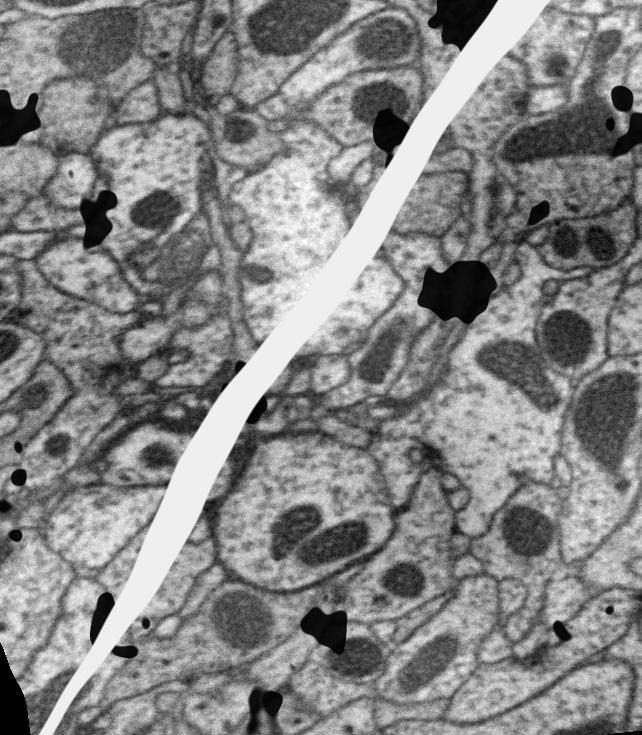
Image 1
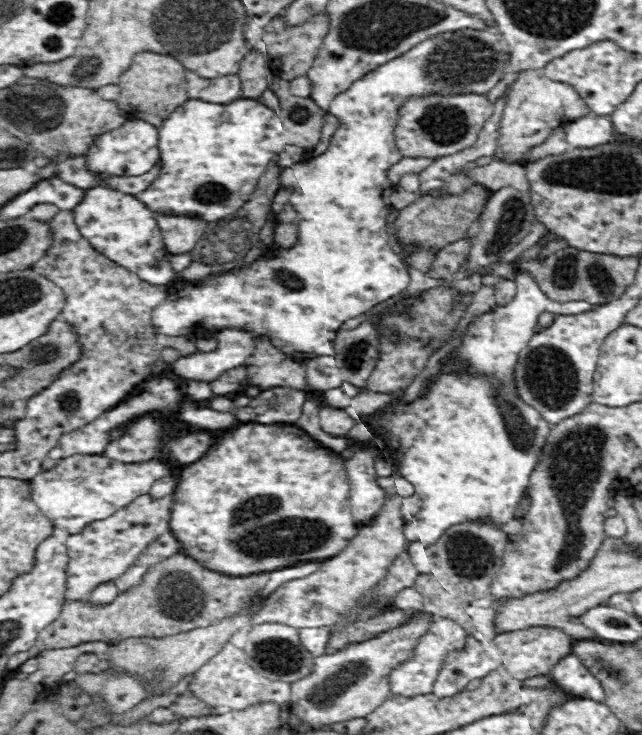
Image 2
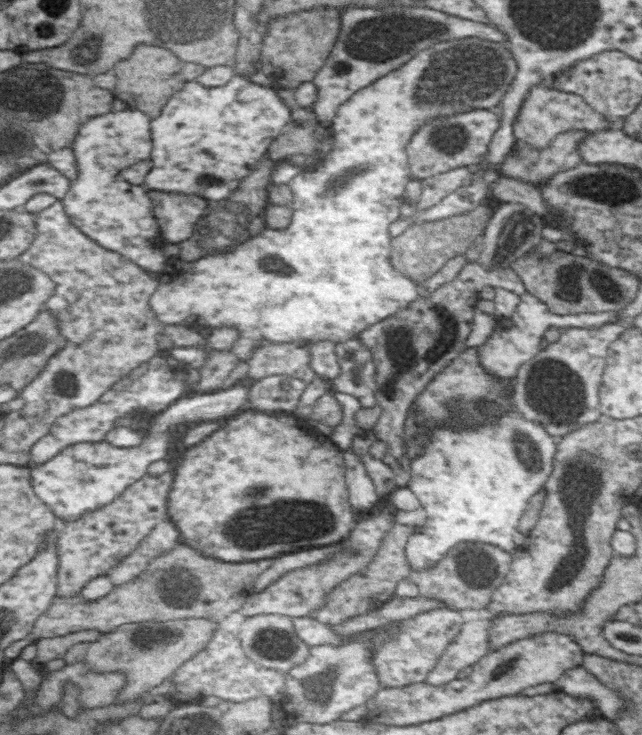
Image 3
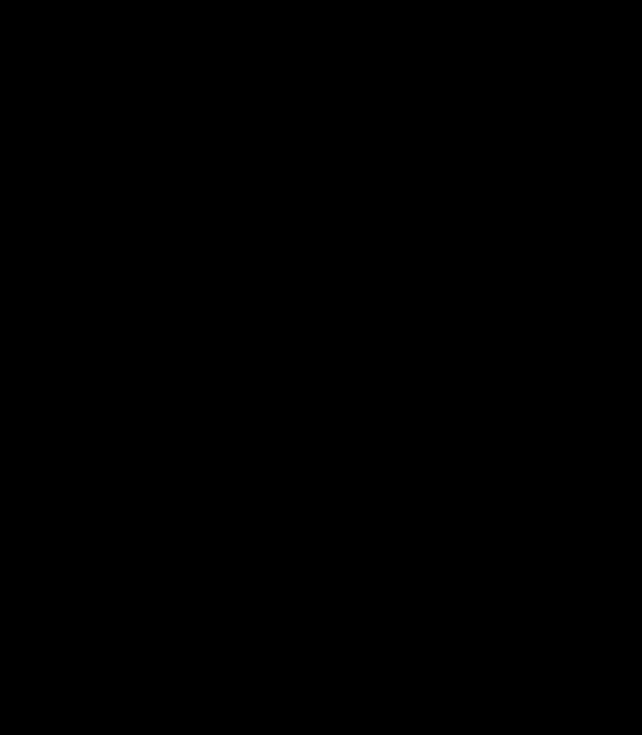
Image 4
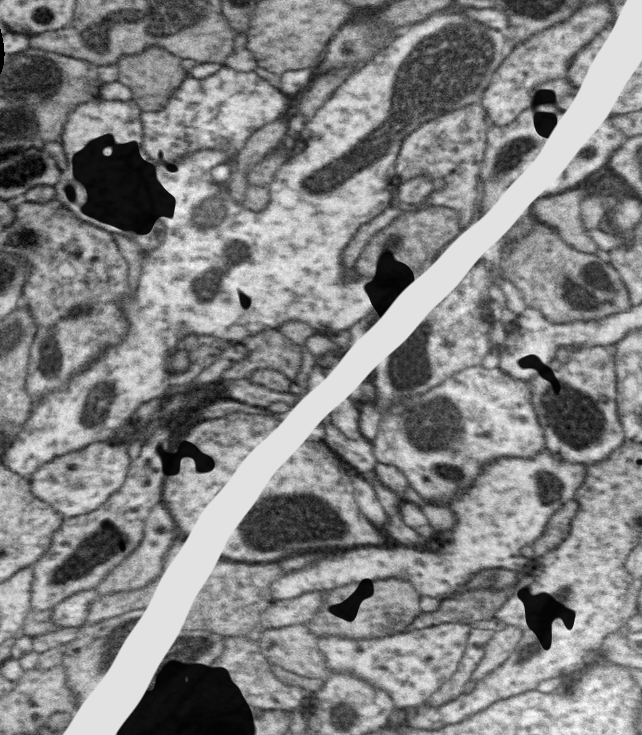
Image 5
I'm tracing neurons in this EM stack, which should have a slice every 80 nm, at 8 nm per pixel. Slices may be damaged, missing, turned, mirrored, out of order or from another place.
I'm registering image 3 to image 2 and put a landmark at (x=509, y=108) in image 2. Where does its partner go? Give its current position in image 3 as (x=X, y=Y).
(x=514, y=120)

